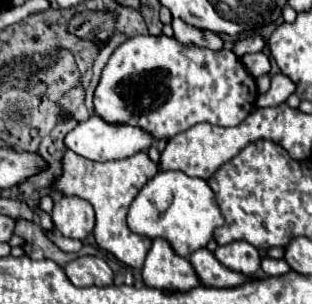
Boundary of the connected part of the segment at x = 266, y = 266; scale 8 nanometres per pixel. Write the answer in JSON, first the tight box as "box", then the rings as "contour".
{"box":[261,257,291,275],"contour":[[[265,257],[263,261],[261,261],[261,271],[265,273],[265,275],[285,275],[287,271],[289,271],[291,267],[287,265],[287,261],[285,259],[271,259],[271,257]]]}

